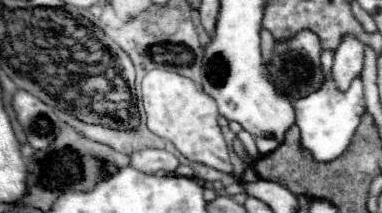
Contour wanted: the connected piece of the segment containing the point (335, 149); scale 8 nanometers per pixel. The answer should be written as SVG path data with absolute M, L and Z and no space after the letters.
M327 76L327 82L317 92L309 94L307 98L299 98L295 102L297 120L295 124L301 128L301 144L311 150L313 158L319 162L331 162L343 154L349 146L355 128L359 126L359 118L365 112L365 98L363 98L363 84L357 78L347 92L339 92L335 82Z

